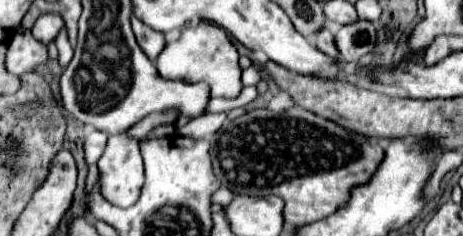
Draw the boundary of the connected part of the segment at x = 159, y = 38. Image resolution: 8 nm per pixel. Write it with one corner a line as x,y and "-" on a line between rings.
132,17
132,31
136,35
138,45
142,47
142,51
148,55
150,61
156,61
158,53
164,49
164,35
158,31
152,31
150,27
146,27
144,23
140,23
140,19

